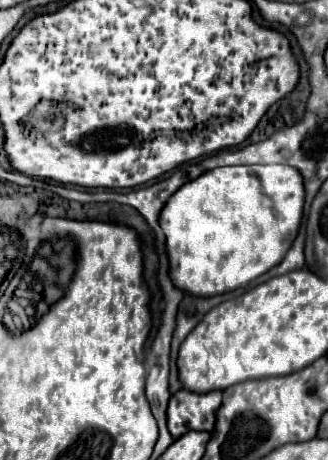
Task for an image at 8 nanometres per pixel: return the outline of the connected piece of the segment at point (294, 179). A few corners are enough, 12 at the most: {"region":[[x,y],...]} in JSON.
{"region":[[289,165],[215,167],[159,215],[195,297],[275,267],[303,215]]}

